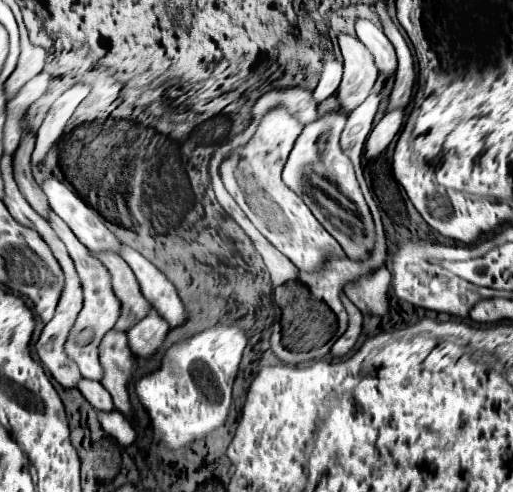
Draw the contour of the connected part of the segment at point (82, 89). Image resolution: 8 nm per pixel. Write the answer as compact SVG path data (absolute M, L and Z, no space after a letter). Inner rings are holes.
M79 81L75 85L71 85L67 91L63 91L53 105L49 107L39 131L37 131L37 141L35 141L35 149L33 149L33 163L41 163L45 159L45 155L49 153L49 149L53 147L53 143L57 139L61 139L63 135L63 127L65 123L71 119L75 107L83 101L83 97L87 97L89 93L89 85Z

